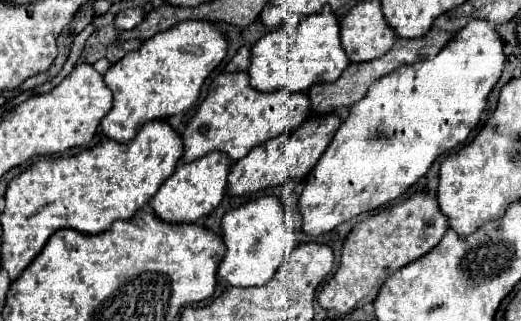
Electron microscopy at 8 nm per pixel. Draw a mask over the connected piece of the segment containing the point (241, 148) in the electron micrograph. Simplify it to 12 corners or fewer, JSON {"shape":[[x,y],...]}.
{"shape":[[223,71],[183,131],[183,161],[233,161],[299,127],[307,93]]}

